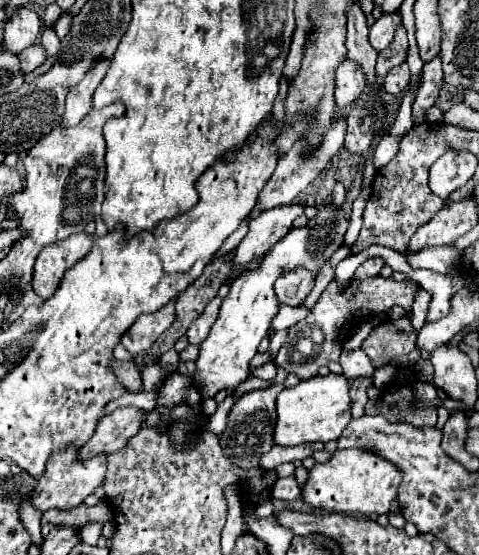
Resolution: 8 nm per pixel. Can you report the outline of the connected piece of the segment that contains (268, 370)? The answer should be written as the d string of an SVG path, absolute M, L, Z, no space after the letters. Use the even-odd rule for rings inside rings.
M266 364L262 368L252 368L252 376L262 378L262 380L274 380L276 378L276 366L274 364Z

